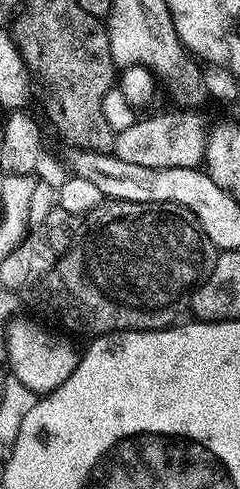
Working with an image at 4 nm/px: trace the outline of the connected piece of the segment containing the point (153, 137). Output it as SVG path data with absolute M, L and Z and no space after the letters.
M171 108L167 114L154 114L151 118L139 117L130 128L115 133L113 157L119 158L124 164L136 164L149 170L164 168L199 169L203 165L208 145L208 126L191 109L179 112Z

